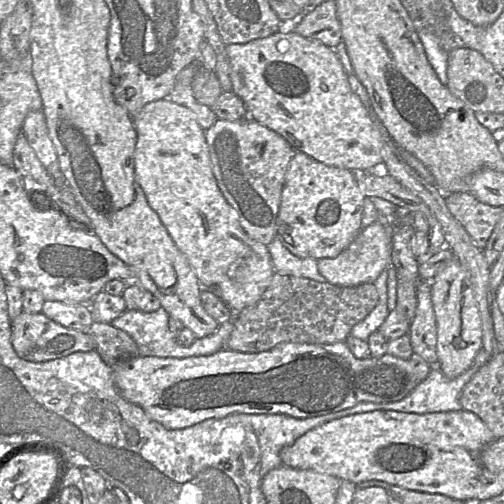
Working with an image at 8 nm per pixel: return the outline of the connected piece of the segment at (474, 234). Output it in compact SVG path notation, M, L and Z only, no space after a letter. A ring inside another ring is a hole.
M468 192L447 195L446 207L480 249L486 246L503 212L503 207L480 202Z

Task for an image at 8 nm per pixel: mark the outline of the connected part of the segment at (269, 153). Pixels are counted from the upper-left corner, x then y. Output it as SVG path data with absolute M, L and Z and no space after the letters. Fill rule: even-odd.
M218 119L205 130L211 167L217 185L226 201L237 213L246 234L253 240L267 246L277 235L277 216L285 174L296 150L277 132L253 119L228 121Z

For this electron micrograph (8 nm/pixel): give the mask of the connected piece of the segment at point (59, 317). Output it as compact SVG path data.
M45 300L41 313L64 327L85 333L94 323L89 305L81 303Z

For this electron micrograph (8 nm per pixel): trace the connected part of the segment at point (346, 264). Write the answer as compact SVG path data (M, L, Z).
M378 222L361 229L357 237L335 258L317 260L319 273L336 286L348 287L372 283L391 262L392 225L384 226Z

